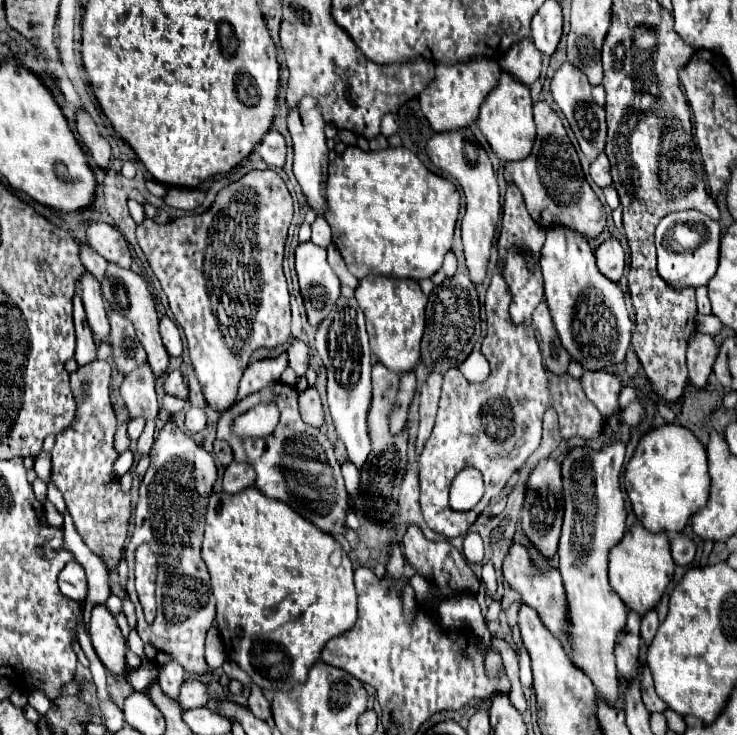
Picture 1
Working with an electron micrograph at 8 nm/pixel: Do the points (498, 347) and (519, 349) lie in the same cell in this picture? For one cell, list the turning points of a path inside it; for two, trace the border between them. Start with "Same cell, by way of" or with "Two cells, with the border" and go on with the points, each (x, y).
Same cell, by way of (509, 358)

